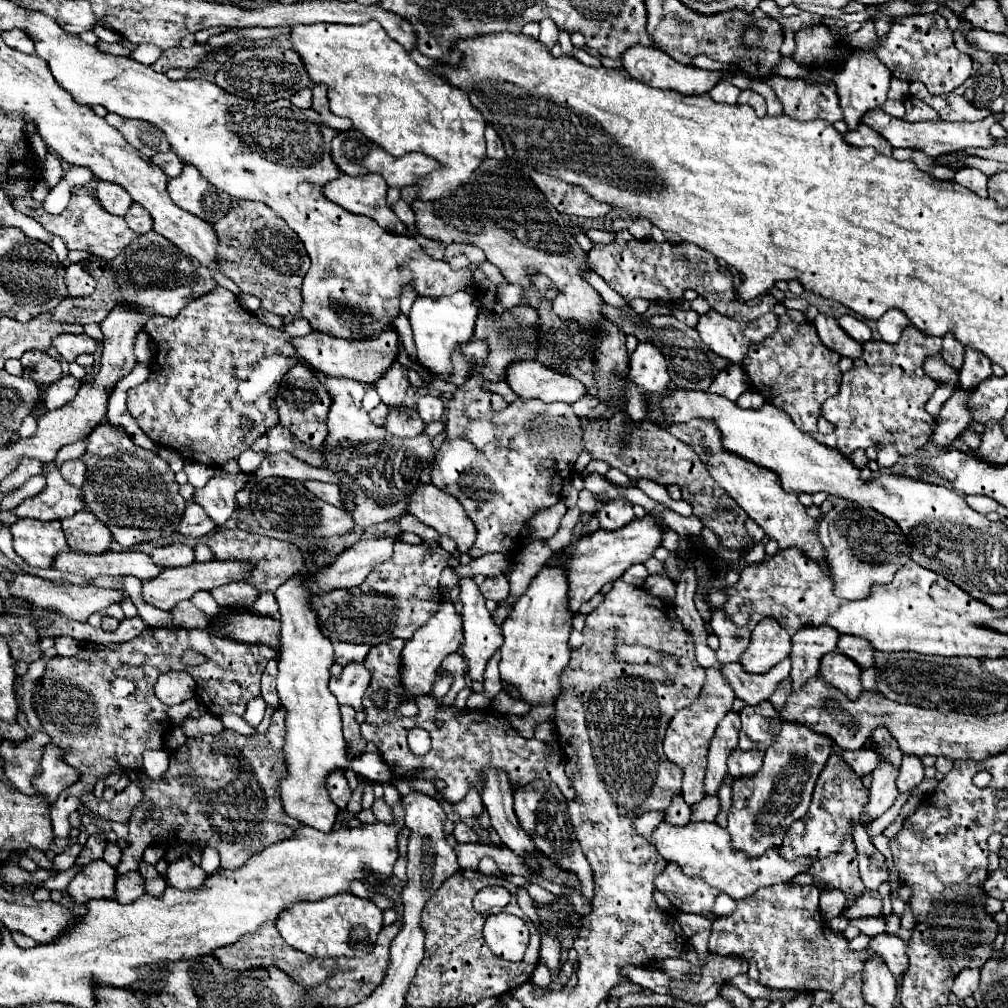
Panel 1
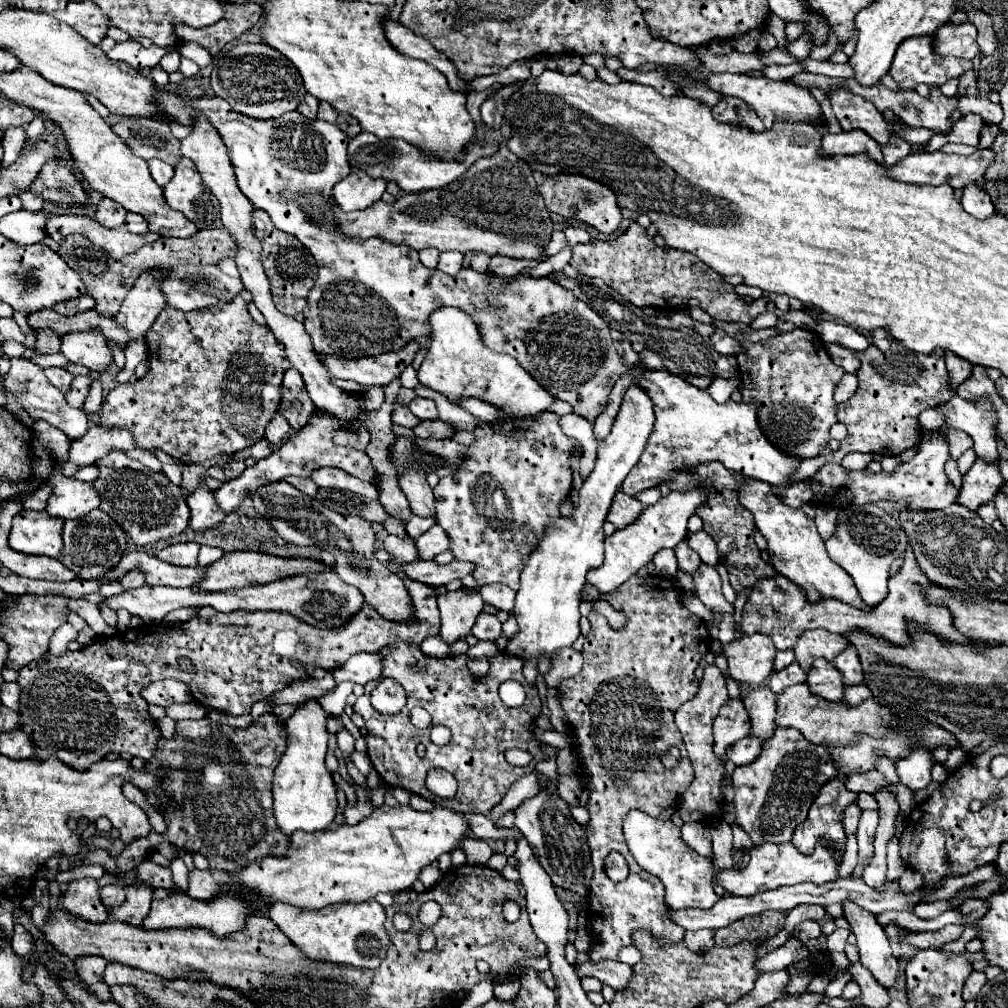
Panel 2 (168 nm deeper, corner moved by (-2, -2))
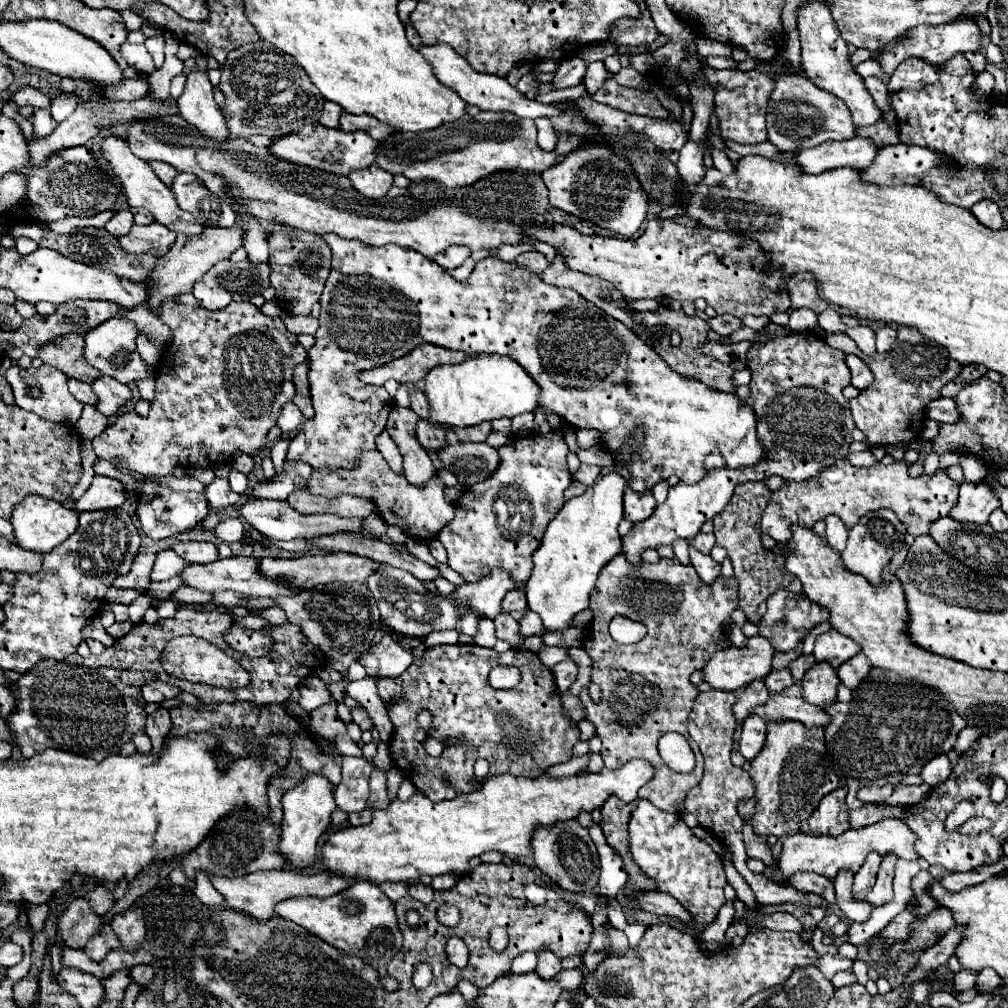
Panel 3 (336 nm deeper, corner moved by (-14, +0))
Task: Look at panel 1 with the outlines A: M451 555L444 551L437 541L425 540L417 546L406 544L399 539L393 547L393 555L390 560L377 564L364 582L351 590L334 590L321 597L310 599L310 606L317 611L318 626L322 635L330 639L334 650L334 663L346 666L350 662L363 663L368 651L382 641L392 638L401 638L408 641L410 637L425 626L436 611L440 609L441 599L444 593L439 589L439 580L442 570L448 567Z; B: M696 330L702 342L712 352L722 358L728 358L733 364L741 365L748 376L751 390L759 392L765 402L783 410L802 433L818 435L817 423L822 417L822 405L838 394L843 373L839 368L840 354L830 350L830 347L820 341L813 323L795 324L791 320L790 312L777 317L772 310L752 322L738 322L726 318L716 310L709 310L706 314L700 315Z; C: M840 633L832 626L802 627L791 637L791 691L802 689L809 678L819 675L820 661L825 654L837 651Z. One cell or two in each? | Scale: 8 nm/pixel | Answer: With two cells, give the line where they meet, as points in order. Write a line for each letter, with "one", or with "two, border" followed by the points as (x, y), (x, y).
A: one
B: two, border (778, 317), (775, 330), (761, 341), (753, 343), (745, 352), (741, 364)
C: one

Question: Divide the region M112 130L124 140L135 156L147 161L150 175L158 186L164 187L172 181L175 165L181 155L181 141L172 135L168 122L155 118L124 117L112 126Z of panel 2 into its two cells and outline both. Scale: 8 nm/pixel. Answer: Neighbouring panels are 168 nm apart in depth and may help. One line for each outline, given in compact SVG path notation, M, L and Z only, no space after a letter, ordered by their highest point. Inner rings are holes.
M127 118L112 126L135 156L169 161L175 167L181 155L181 141L172 135L170 124L155 118Z
M152 158L147 161L147 165L150 170L150 175L152 175L152 178L158 186L164 187L168 182L172 181L175 167L171 166L169 161Z

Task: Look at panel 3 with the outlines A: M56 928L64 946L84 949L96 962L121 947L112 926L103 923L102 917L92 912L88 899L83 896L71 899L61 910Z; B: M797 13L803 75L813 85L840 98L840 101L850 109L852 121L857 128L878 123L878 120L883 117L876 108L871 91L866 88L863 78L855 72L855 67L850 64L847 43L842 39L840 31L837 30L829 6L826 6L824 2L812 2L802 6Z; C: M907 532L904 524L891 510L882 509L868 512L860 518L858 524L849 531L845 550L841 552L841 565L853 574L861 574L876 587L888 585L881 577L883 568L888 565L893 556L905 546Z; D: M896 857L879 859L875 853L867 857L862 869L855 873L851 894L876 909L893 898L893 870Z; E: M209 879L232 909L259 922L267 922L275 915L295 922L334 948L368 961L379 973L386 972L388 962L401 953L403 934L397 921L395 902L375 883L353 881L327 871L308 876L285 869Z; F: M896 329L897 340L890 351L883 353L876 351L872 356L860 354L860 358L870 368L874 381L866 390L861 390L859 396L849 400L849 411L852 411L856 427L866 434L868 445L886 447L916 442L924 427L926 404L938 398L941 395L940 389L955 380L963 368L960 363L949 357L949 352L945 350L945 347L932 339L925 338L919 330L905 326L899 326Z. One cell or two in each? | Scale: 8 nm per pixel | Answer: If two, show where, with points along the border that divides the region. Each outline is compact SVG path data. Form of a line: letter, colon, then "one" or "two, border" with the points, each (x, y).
A: two, border (104, 923), (85, 943), (83, 948)
B: one
C: one
D: two, border (882, 859), (876, 870), (874, 883), (865, 895), (865, 900)
E: two, border (353, 881), (342, 891), (324, 898), (295, 896), (282, 899), (273, 908), (275, 914)
F: one

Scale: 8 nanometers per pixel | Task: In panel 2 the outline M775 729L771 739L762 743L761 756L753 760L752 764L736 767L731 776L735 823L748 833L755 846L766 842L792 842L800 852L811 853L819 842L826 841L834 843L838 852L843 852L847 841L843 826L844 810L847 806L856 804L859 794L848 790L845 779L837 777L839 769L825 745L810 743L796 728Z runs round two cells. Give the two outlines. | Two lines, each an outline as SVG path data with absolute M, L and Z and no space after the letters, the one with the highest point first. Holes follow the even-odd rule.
M777 727L775 729L771 739L762 743L761 756L753 760L752 764L736 767L731 776L735 823L748 833L755 846L761 846L766 842L778 844L791 842L794 829L808 817L808 811L824 783L839 775L839 769L832 761L825 745L810 743L796 728Z
M834 777L832 780L827 780L822 786L818 796L816 796L808 817L802 824L794 829L791 842L794 846L803 853L811 853L816 849L819 842L834 843L838 852L843 852L846 847L847 835L843 826L844 810L847 806L856 804L858 800L857 792L848 790L845 786L845 779Z

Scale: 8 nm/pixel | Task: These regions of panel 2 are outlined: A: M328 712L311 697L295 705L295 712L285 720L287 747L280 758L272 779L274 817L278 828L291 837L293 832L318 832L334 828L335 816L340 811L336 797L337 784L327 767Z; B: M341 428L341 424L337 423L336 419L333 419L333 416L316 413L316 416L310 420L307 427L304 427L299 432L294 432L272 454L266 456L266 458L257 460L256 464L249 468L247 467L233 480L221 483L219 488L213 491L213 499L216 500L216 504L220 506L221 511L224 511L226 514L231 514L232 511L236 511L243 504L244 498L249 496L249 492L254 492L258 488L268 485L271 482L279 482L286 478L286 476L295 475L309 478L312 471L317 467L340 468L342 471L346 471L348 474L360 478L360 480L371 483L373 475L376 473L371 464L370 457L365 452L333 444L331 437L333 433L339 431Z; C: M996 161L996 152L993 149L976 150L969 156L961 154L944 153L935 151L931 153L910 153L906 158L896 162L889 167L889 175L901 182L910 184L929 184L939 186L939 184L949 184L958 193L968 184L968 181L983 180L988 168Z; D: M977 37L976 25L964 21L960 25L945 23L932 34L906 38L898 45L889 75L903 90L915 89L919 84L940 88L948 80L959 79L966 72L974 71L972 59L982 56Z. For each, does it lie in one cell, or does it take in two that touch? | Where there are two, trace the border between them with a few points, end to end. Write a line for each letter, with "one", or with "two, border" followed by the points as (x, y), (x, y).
A: one
B: one
C: one
D: two, border (935, 33), (933, 47), (940, 55), (965, 57), (971, 60)

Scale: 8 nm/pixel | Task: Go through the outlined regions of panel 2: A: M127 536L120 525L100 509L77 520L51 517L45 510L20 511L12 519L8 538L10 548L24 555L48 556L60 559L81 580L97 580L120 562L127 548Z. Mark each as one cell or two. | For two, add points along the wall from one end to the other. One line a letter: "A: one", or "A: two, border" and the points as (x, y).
A: two, border (65, 521), (62, 527), (62, 549), (59, 553), (59, 558)

